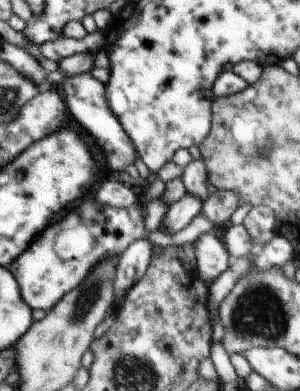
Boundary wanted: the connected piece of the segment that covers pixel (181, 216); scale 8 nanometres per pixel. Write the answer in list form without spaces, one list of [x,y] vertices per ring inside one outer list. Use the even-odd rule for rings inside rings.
[[[186,194],[169,207],[161,222],[161,227],[166,228],[165,232],[169,234],[184,230],[202,212],[202,205],[200,198],[196,198],[194,194]]]

